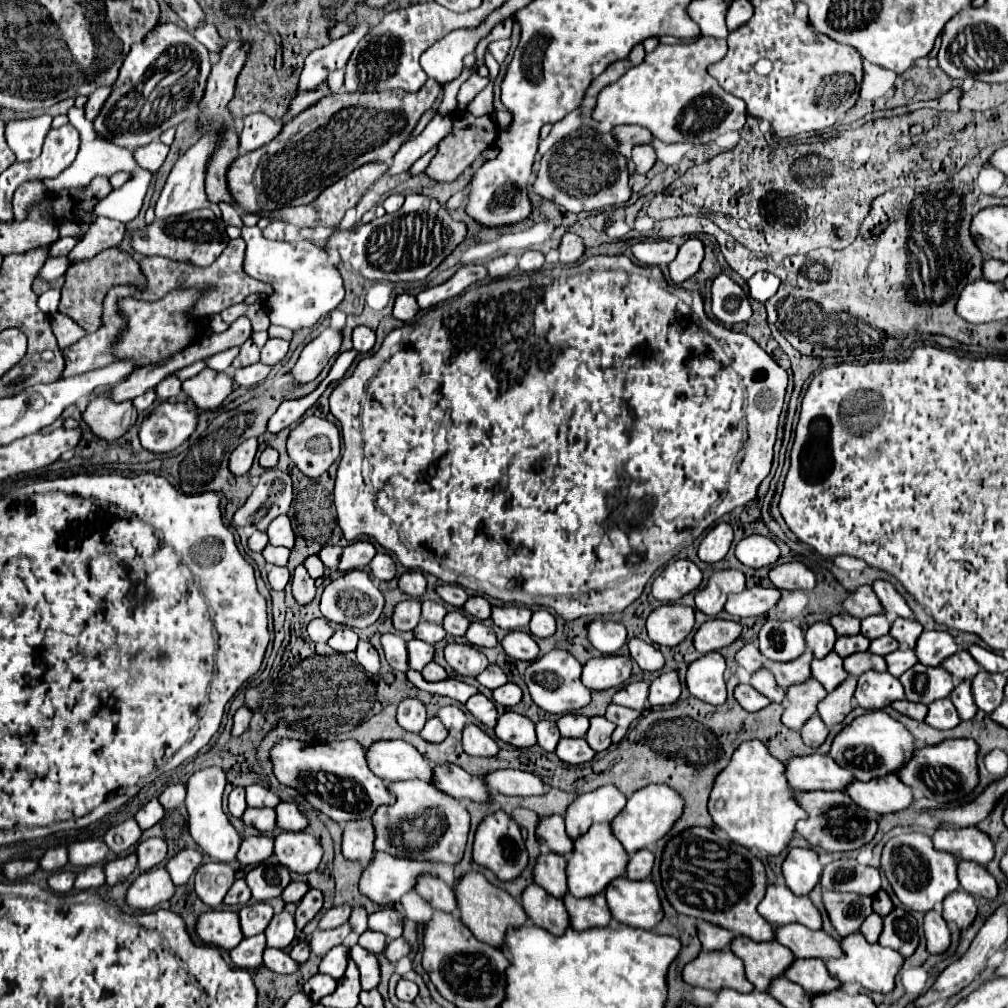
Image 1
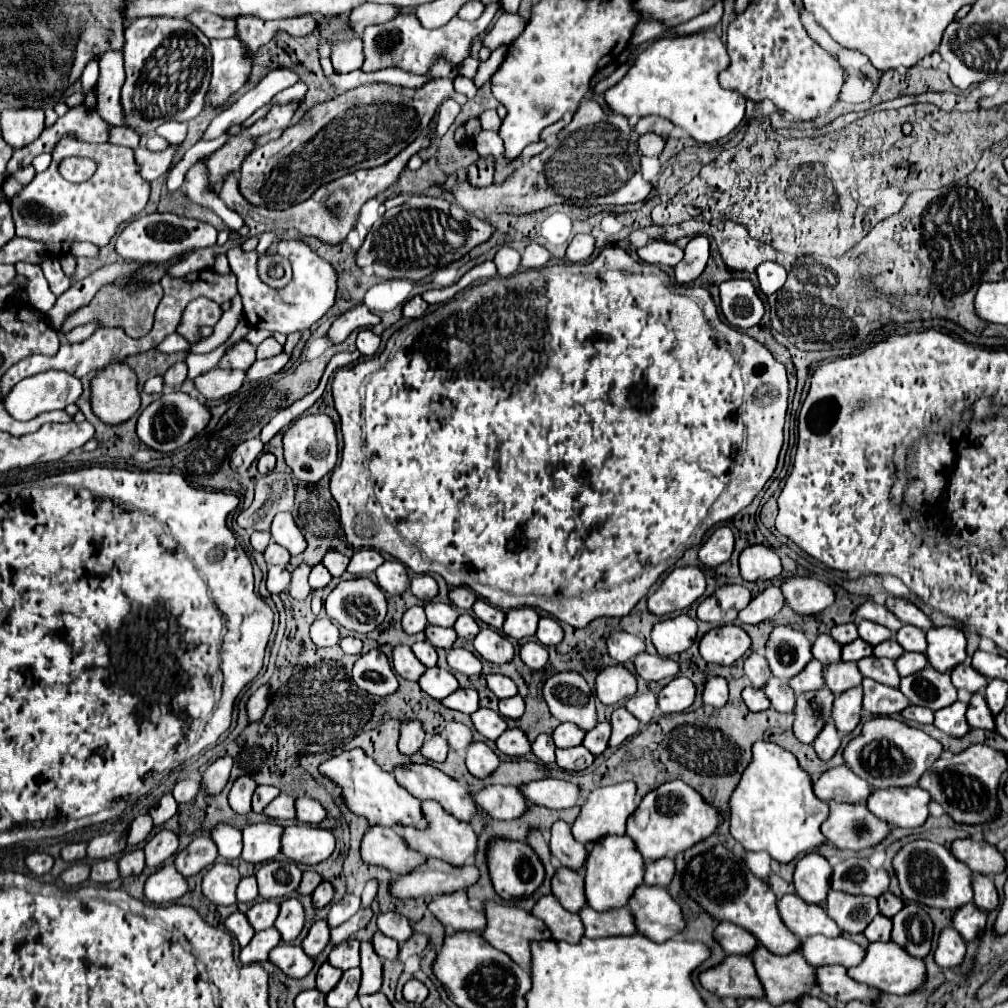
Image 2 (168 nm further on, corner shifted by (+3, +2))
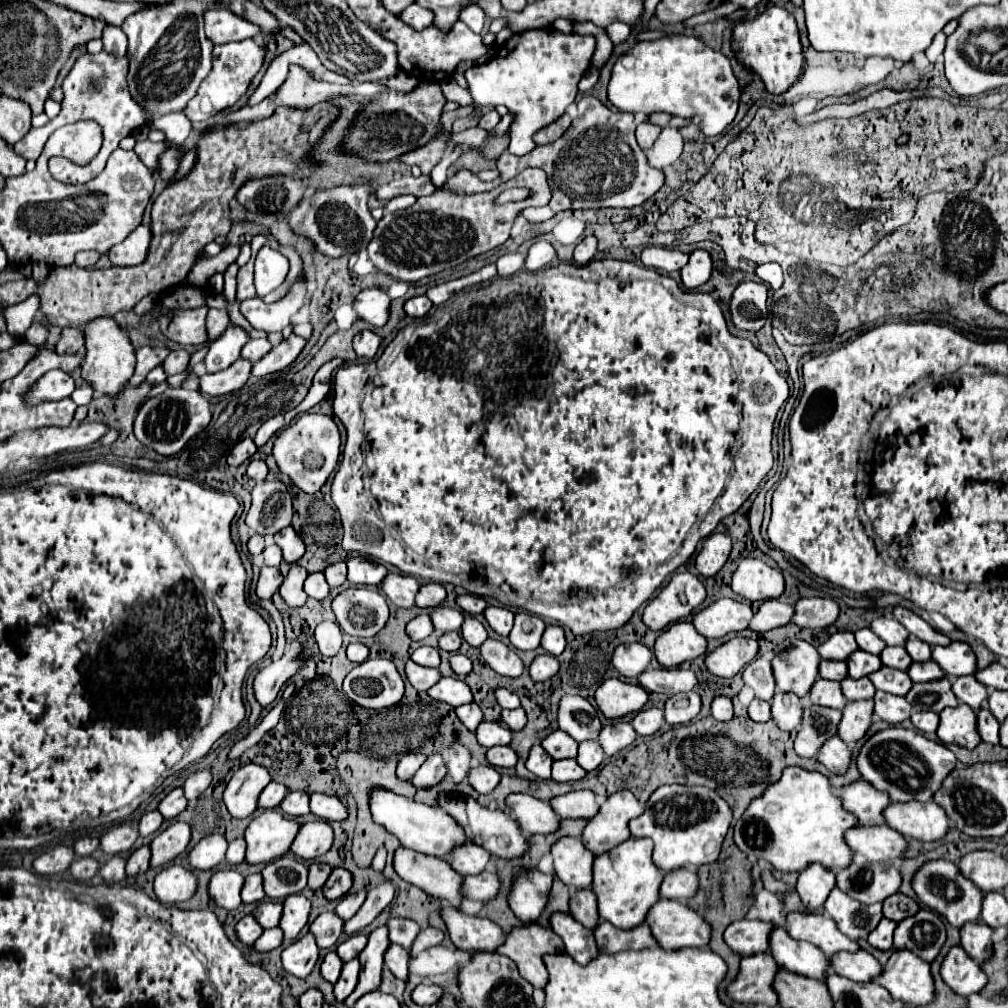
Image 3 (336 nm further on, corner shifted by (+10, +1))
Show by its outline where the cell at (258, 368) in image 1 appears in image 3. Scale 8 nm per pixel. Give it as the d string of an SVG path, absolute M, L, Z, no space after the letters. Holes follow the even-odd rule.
M292 333L292 335L290 335L288 339L284 339L280 345L272 347L270 353L264 355L258 363L254 363L252 375L264 377L264 375L268 375L268 373L276 373L276 371L286 369L290 363L296 361L296 357L302 353L304 345L306 345L306 339Z

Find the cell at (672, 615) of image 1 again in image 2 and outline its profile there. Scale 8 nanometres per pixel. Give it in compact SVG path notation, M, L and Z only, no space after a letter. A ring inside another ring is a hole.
M687 614L659 620L651 630L651 642L655 644L661 656L681 654L693 644L695 636L697 636L697 622Z

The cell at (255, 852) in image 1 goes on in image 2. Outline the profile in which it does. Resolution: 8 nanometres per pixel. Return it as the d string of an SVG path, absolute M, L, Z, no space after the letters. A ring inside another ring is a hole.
M273 822L253 824L243 830L243 854L241 858L251 864L273 860L281 850L283 826Z

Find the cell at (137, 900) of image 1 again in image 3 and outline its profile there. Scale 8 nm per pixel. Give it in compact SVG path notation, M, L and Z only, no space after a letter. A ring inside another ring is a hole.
M172 865L172 867L162 869L154 881L156 897L162 903L188 901L194 897L196 889L198 889L196 875L188 867L182 867L182 865Z

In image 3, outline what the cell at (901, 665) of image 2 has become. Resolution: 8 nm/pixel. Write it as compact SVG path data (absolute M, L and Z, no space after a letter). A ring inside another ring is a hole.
M926 661L926 663L912 663L912 667L908 669L908 675L912 677L914 683L930 683L930 681L938 681L948 677L940 665L936 661Z

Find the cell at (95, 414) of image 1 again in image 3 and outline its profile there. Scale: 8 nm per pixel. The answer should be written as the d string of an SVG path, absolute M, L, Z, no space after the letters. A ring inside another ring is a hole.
M102 317L88 321L84 325L84 335L86 335L86 357L82 363L82 377L94 387L94 391L106 393L110 397L118 395L120 389L132 377L136 365L134 347L130 343L128 333L118 325L114 317Z

